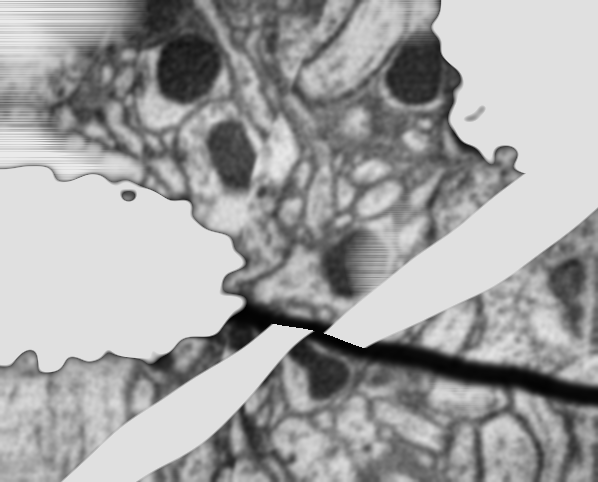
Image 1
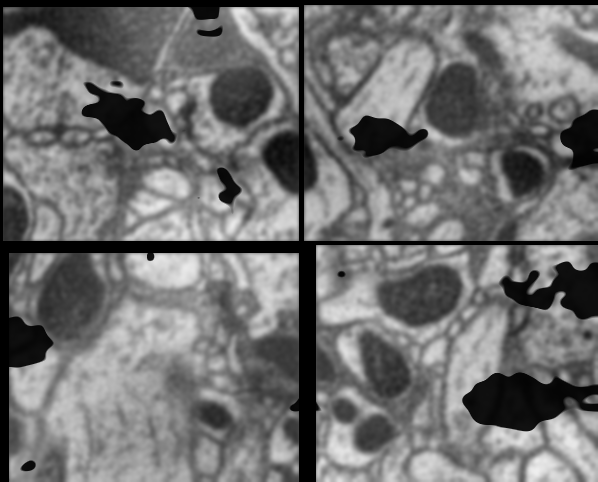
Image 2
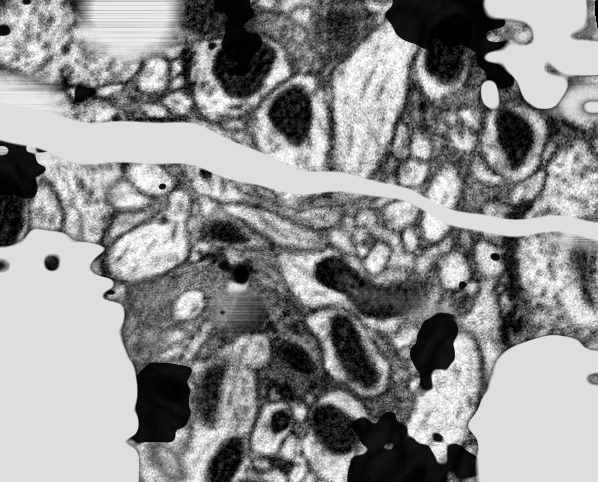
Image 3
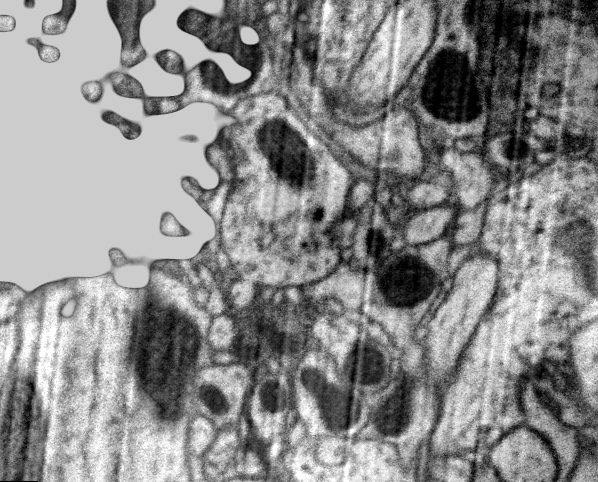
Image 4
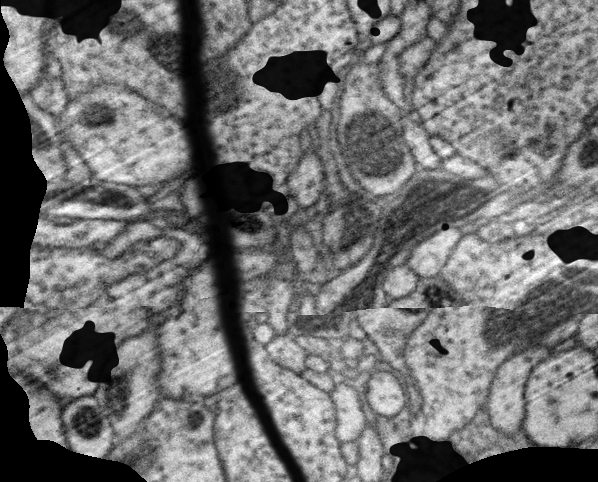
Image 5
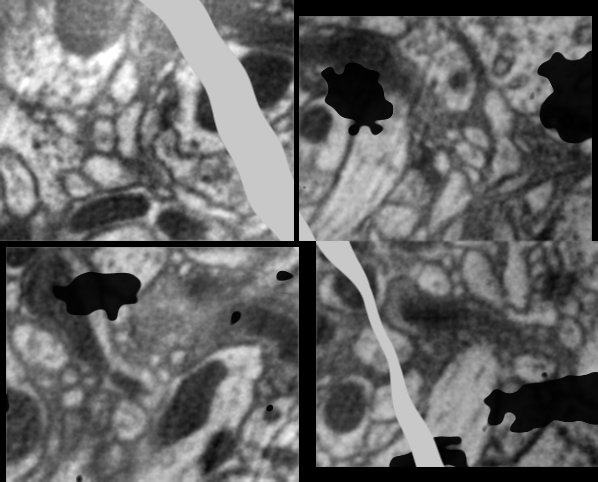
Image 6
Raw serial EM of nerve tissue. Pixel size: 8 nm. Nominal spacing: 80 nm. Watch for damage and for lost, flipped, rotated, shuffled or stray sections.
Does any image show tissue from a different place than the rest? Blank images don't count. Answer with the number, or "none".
5

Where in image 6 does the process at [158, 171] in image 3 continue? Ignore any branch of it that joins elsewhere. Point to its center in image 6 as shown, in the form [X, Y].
[109, 173]

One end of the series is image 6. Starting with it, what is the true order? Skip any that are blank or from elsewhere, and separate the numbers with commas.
6, 3, 2, 1, 4

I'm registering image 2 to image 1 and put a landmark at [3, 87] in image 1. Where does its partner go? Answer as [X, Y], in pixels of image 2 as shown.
[54, 114]

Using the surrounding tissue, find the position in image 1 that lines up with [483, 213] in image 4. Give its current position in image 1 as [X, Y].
[430, 190]

